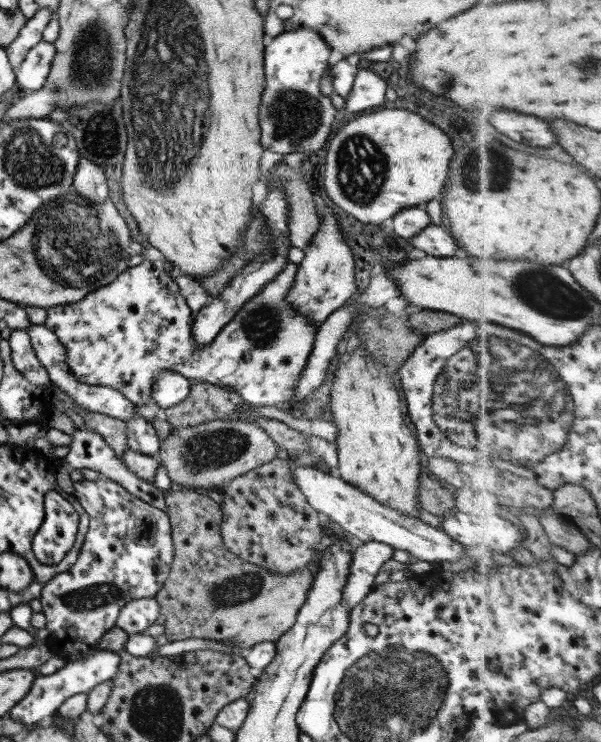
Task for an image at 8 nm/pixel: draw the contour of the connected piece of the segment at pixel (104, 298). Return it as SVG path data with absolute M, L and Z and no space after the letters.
M143 259L137 266L128 267L109 285L87 293L77 302L47 307L44 325L56 334L57 341L64 347L69 372L79 382L116 388L136 406L151 402L153 378L167 370L190 380L227 388L247 405L278 406L293 397L295 381L299 379L303 365L307 364L317 330L311 326L311 322L307 322L307 318L303 318L303 314L295 312L286 300L297 264L288 261L285 265L259 294L243 303L227 322L224 331L217 333L213 341L204 346L196 346L194 342L191 310L161 259Z

